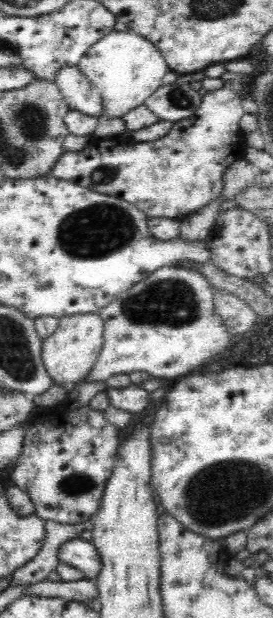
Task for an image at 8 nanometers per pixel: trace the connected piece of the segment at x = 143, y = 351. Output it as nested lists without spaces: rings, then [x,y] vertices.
[[[172,266],[172,267],[162,267],[162,269],[158,269],[158,271],[154,271],[150,277],[140,281],[140,283],[136,283],[136,285],[132,286],[128,291],[125,291],[118,299],[115,299],[112,303],[105,305],[98,313],[100,317],[104,320],[104,343],[102,346],[102,351],[98,356],[98,359],[94,362],[92,369],[88,371],[88,375],[84,377],[84,379],[80,379],[78,383],[72,383],[71,385],[60,385],[62,387],[66,387],[66,392],[69,394],[76,386],[79,386],[83,383],[92,383],[92,382],[105,382],[107,379],[110,379],[113,375],[127,374],[132,373],[132,371],[146,371],[149,373],[152,378],[163,379],[166,383],[170,384],[170,381],[175,381],[180,378],[181,375],[186,376],[186,373],[192,371],[197,371],[196,369],[198,365],[206,365],[209,359],[212,357],[216,357],[218,353],[222,353],[226,348],[228,348],[235,340],[234,337],[231,337],[226,330],[224,330],[224,326],[220,316],[215,311],[215,307],[213,304],[213,287],[210,286],[210,282],[204,276],[204,274],[200,274],[200,272],[196,272],[196,270],[192,270],[189,268]]]

